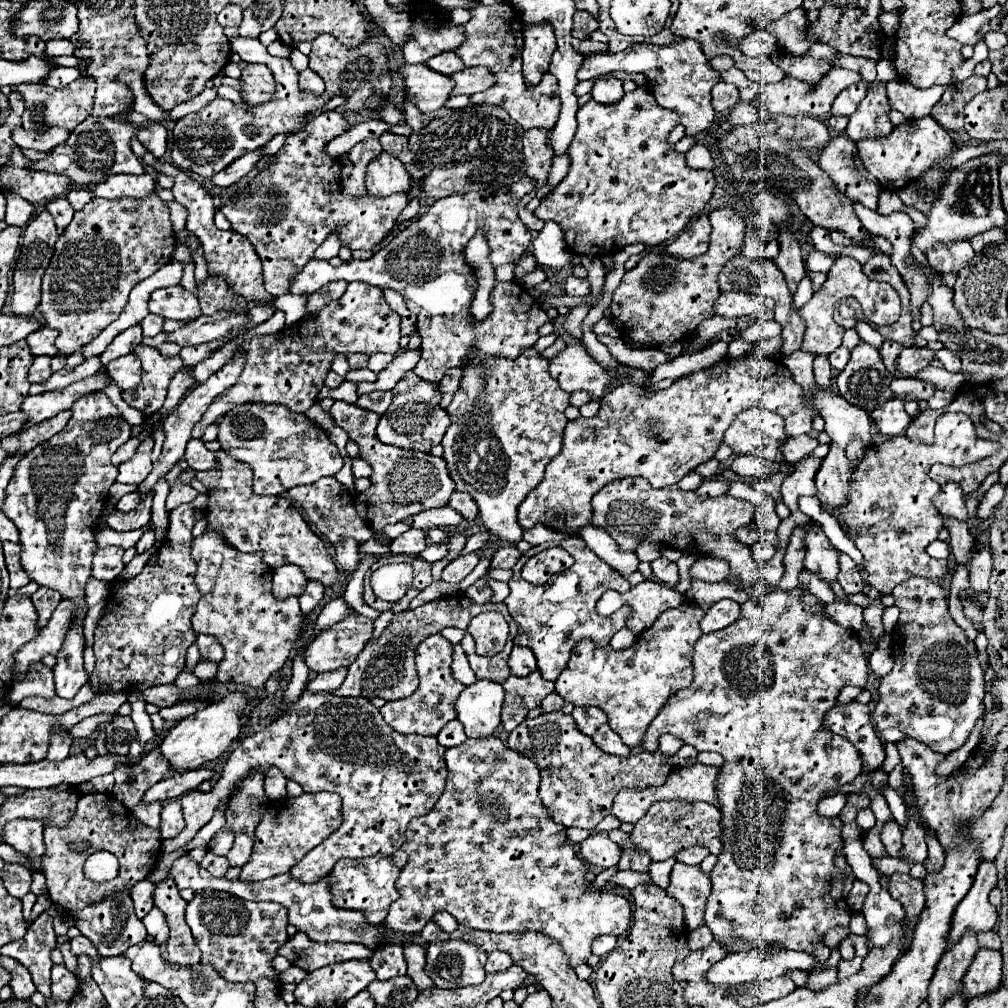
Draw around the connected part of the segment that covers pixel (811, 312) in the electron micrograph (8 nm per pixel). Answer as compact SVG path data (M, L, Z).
M838 258L832 264L832 270L828 274L828 280L822 284L820 292L816 292L810 302L806 302L800 312L802 318L806 320L806 334L804 334L804 342L802 342L802 350L814 352L814 354L832 354L840 344L842 344L842 334L844 328L838 326L832 318L834 306L842 300L842 298L856 298L862 306L862 312L866 314L869 322L877 326L888 326L894 324L900 316L900 300L896 290L886 284L886 282L876 282L870 280L864 272L860 262L856 262L854 258Z

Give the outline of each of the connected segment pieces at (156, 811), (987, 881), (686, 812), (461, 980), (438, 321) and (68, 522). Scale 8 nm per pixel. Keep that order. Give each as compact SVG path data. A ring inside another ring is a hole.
M138 802L130 812L132 812L134 818L138 818L140 822L144 822L146 826L160 828L160 808L162 808L160 802L154 802L154 804L142 804L142 802Z
M982 862L970 892L962 898L962 904L954 910L954 924L950 924L950 940L946 950L966 934L966 932L990 932L996 926L998 912L988 902L990 890L996 886L996 866L994 862Z
M659 801L654 803L632 830L632 842L636 848L646 850L654 862L662 862L672 858L678 850L702 844L710 850L710 854L722 852L722 826L720 826L720 810L708 802L686 803L683 801Z
M444 940L428 944L426 974L438 988L462 988L480 984L486 978L484 964L488 954L484 948L474 948L462 940Z
M524 176L520 182L498 190L454 194L436 200L428 214L424 214L418 222L412 222L394 238L388 238L370 260L350 260L338 268L330 266L326 260L310 260L306 268L290 280L290 292L310 296L334 280L360 280L400 292L408 310L418 316L416 326L422 336L422 360L416 364L414 372L434 384L442 380L448 368L462 366L468 350L474 346L480 348L482 354L496 354L516 360L524 350L534 346L534 332L550 318L536 298L526 294L528 290L512 280L506 284L496 284L492 292L494 312L482 324L472 326L470 302L476 290L476 276L472 268L464 264L464 246L476 230L484 230L492 248L490 260L494 266L514 263L524 257L532 236L520 222L516 204L534 188L534 184L534 180Z
M104 392L82 396L70 410L72 418L68 426L48 442L36 446L14 466L14 476L10 478L2 506L2 512L10 516L20 532L20 562L30 580L58 590L62 598L72 600L78 610L54 666L56 694L68 700L88 682L88 674L82 666L82 620L88 610L84 602L84 584L92 576L92 558L98 546L94 542L94 532L100 512L106 504L110 486L116 482L118 470L110 464L110 456L132 432L132 426Z

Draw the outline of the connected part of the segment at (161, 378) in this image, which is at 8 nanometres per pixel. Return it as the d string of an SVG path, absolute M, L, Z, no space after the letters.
M140 344L134 354L142 360L142 382L132 390L122 390L122 398L128 406L150 416L162 408L170 380L184 364L180 356L162 358L156 348L144 344Z

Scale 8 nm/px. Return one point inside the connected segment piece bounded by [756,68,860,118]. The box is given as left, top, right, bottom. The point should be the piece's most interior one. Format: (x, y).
(789, 96)

